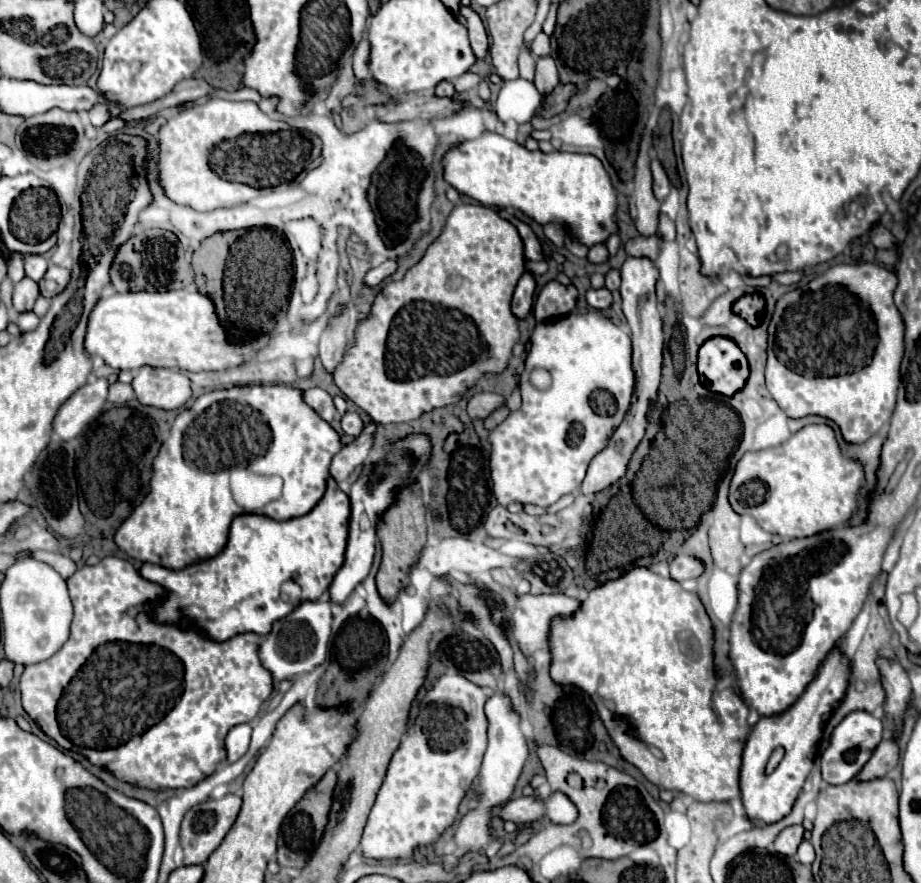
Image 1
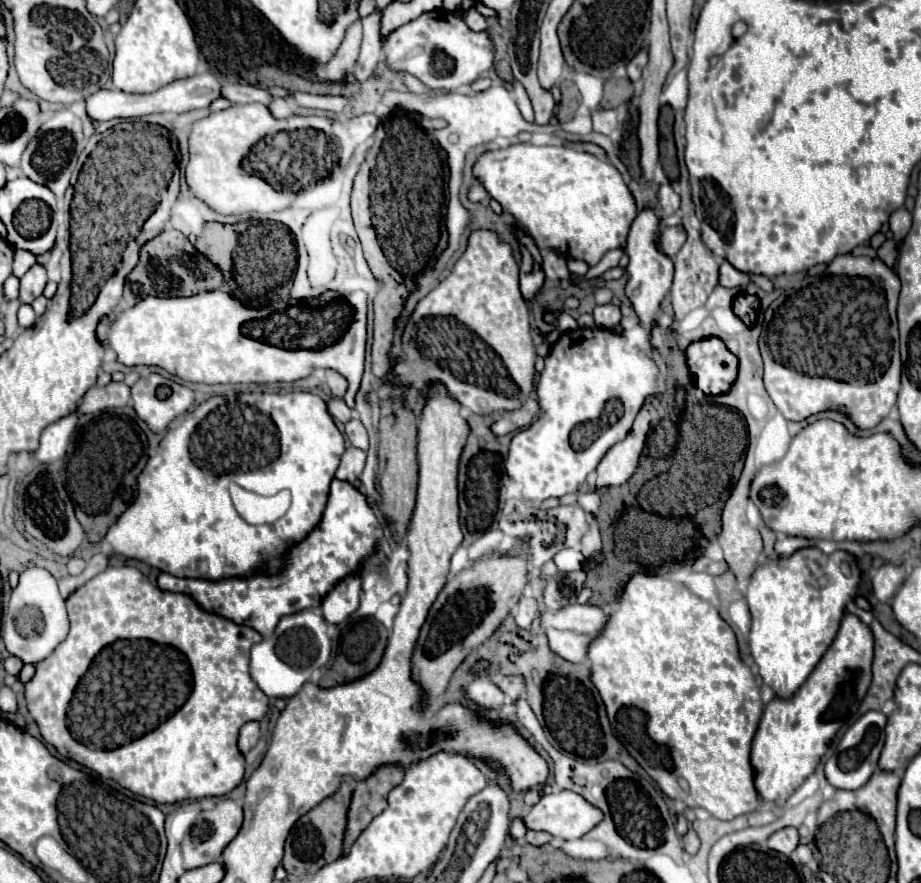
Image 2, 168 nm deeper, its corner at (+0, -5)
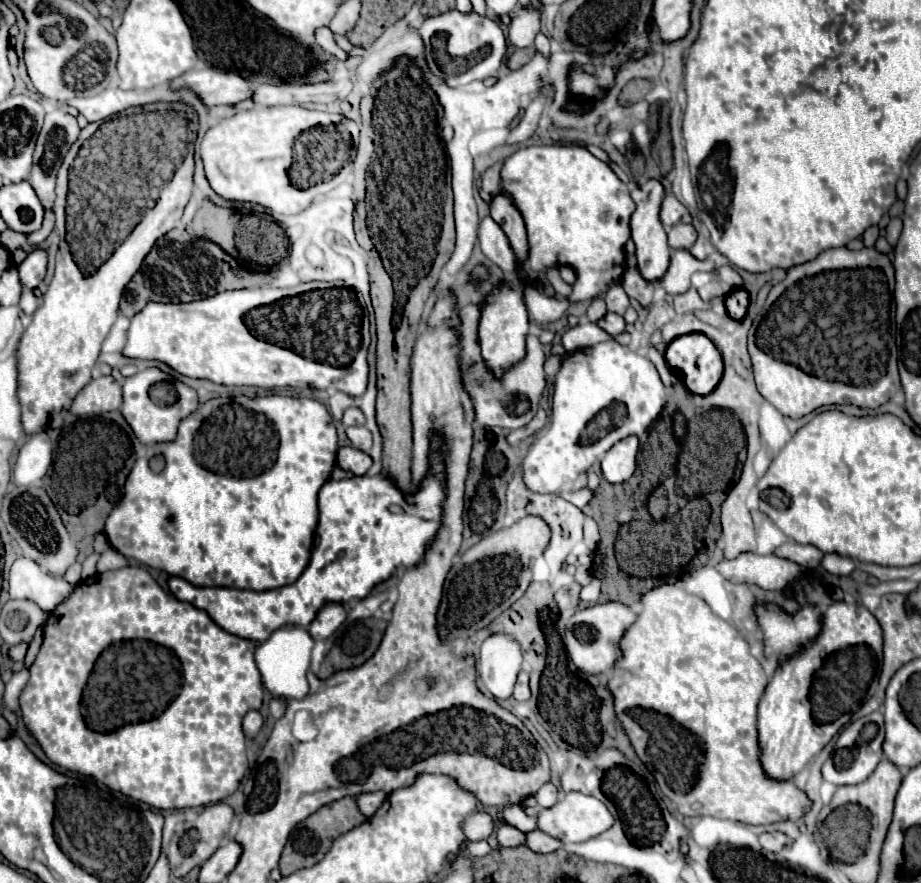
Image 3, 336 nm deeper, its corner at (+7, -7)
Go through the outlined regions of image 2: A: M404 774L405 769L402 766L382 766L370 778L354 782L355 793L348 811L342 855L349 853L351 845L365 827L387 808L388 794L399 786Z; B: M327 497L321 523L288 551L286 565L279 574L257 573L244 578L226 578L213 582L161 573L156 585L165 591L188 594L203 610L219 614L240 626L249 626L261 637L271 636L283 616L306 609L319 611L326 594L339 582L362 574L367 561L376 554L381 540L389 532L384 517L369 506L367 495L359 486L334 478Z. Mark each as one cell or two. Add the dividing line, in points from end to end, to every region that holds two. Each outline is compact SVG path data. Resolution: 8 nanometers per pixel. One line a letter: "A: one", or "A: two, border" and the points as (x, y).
A: one
B: one

